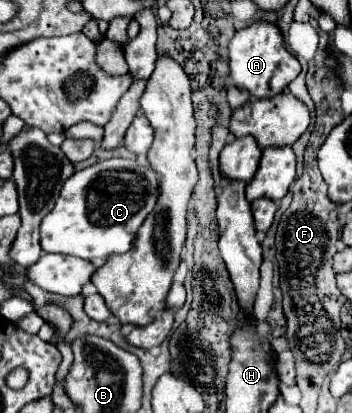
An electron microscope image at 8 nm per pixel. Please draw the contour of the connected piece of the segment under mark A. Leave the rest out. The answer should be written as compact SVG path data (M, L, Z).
M257 21L249 27L235 33L229 43L229 69L231 79L239 87L247 89L255 97L273 97L281 93L301 71L299 61L289 53L283 41L283 33L279 25L269 21Z

